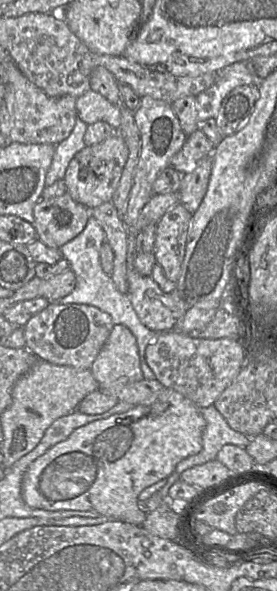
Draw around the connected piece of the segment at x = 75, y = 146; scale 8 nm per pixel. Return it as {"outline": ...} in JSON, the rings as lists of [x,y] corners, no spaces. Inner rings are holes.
{"outline":[[[77,118],[71,134],[55,146],[55,153],[51,166],[47,172],[45,186],[51,186],[58,180],[63,180],[69,163],[74,156],[86,147],[84,135],[88,125]]]}

